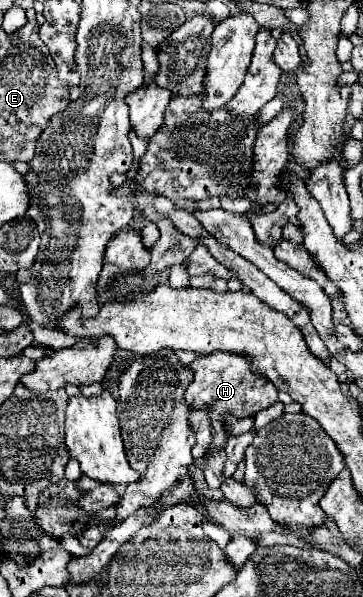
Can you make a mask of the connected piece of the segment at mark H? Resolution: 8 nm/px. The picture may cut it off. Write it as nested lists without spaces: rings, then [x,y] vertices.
[[[212,352],[210,356],[204,356],[200,360],[192,362],[194,370],[194,380],[192,380],[192,392],[186,392],[186,402],[192,404],[194,408],[210,406],[212,408],[212,456],[208,458],[208,464],[204,468],[204,476],[210,488],[220,488],[222,476],[224,476],[224,424],[222,424],[222,414],[232,412],[234,416],[248,416],[258,410],[264,410],[272,406],[278,400],[278,390],[270,384],[270,380],[262,380],[262,376],[254,376],[250,372],[250,360],[246,356],[234,356],[234,352]]]

